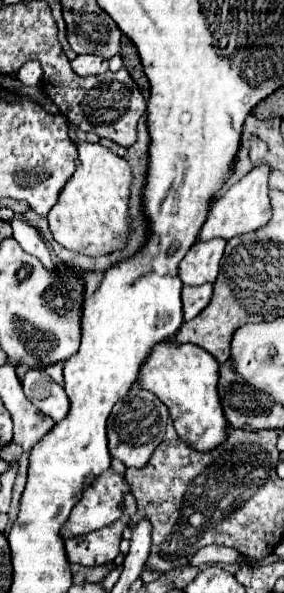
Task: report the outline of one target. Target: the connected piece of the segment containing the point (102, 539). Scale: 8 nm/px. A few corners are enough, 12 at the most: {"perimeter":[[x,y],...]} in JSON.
{"perimeter":[[125,497],[123,517],[99,531],[65,541],[71,563],[95,567],[119,555],[123,529],[135,513]]}

